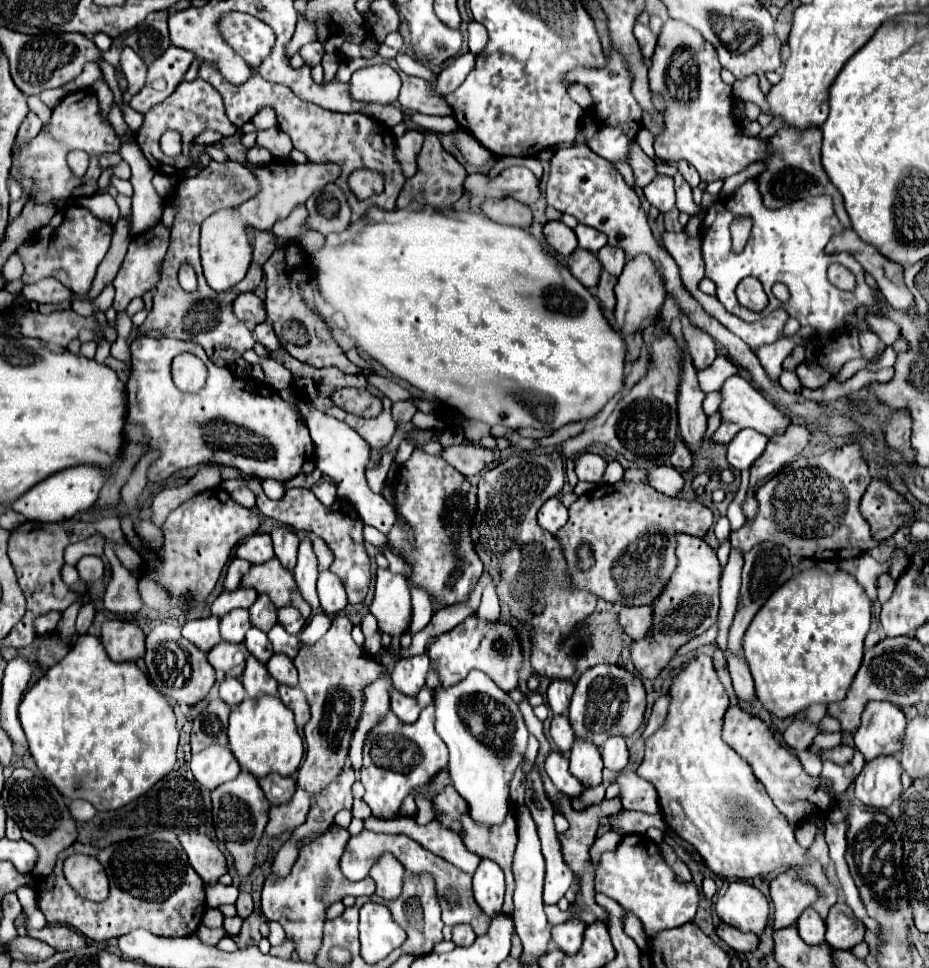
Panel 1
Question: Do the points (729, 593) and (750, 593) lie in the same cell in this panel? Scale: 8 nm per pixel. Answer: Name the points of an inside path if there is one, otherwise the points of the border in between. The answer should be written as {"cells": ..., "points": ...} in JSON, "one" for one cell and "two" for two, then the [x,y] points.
{"cells":"two","points":[[725,652],[728,631],[731,627],[732,619],[734,618],[736,612],[740,587],[742,584],[742,569],[744,566],[744,555]]}

